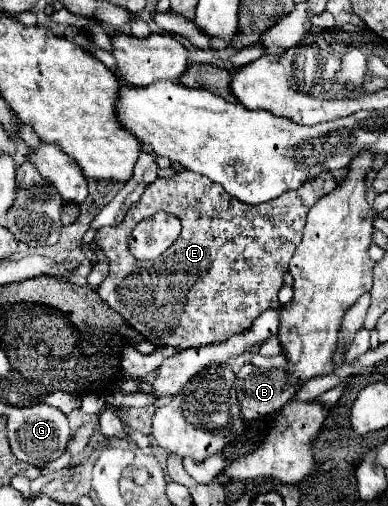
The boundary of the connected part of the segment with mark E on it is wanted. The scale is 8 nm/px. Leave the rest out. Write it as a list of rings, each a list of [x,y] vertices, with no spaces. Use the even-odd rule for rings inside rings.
[[[183,170],[171,178],[157,178],[151,182],[141,200],[135,202],[119,226],[105,226],[97,232],[95,242],[103,248],[105,256],[111,262],[109,276],[99,286],[99,296],[117,310],[143,338],[151,340],[155,348],[201,348],[209,344],[219,344],[231,336],[251,328],[255,318],[265,310],[277,310],[281,304],[277,292],[283,286],[283,274],[289,268],[289,260],[303,236],[305,218],[309,208],[327,192],[337,186],[331,172],[307,180],[307,184],[297,190],[283,192],[267,204],[243,204],[233,196],[227,196],[221,184],[211,182],[207,176]],[[155,212],[177,212],[181,218],[179,238],[157,258],[157,260],[137,260],[129,254],[127,238],[131,230],[145,218]]]

